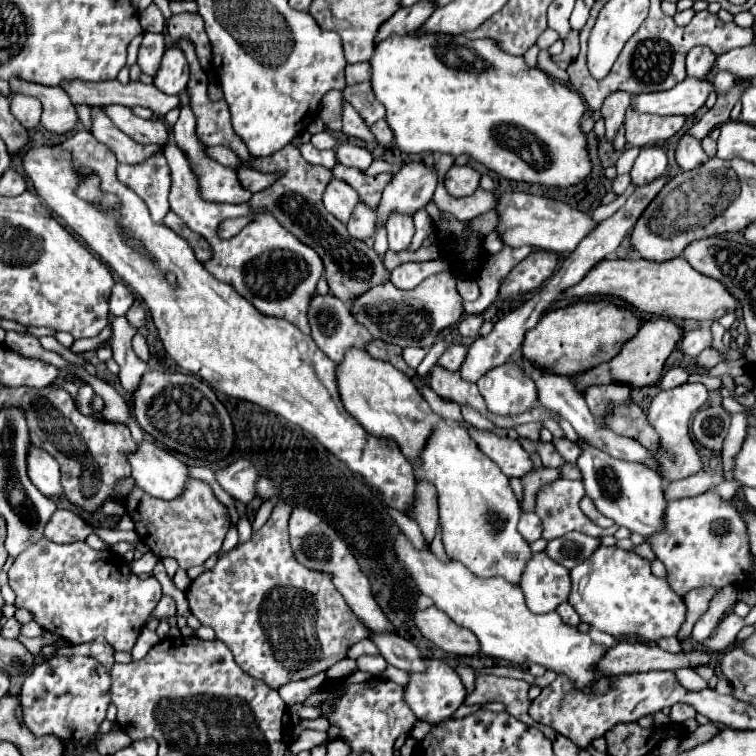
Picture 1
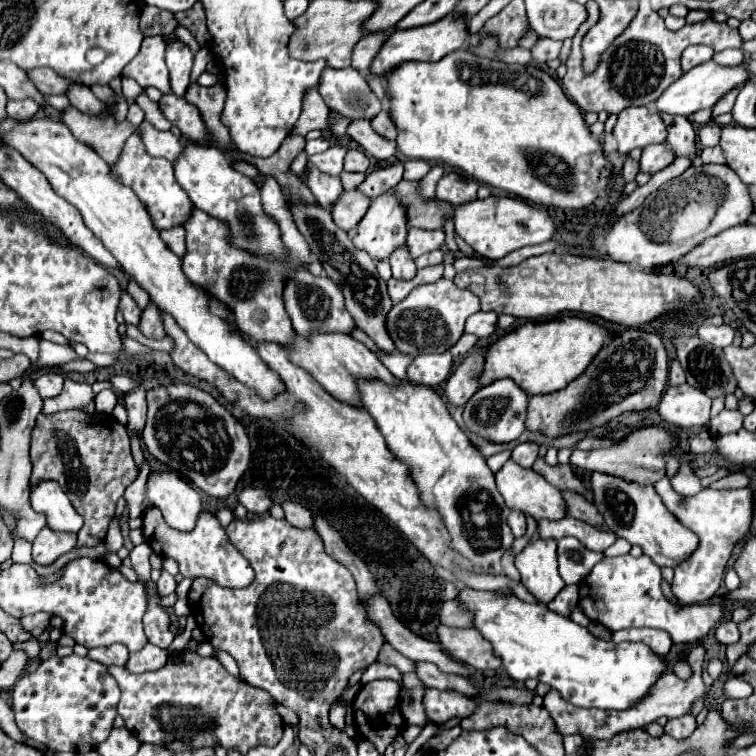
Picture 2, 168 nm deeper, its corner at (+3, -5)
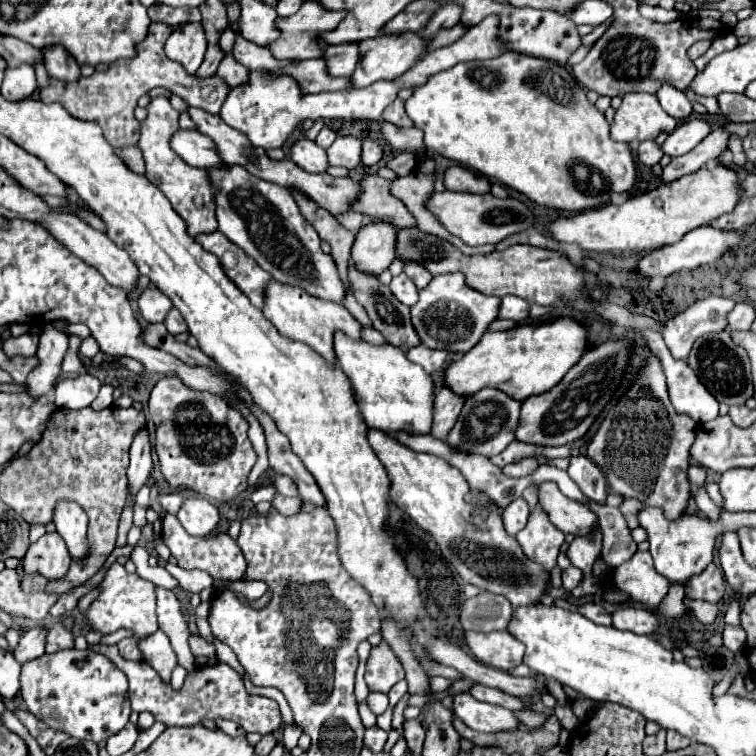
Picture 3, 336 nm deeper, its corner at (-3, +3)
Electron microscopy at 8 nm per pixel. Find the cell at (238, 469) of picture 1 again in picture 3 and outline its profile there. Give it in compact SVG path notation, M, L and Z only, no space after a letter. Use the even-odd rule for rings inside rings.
M276 493L274 499L272 499L272 507L278 513L282 513L282 515L294 515L294 513L298 513L300 511L300 505L302 505L302 499L300 497L298 499L286 499L284 495Z

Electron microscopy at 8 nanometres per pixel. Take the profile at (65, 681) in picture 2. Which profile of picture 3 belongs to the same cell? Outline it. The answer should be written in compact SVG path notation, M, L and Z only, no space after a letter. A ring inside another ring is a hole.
M62 649L24 663L20 695L28 711L50 729L94 743L106 741L110 735L124 729L132 713L126 675L122 675L122 671L106 655L90 649Z

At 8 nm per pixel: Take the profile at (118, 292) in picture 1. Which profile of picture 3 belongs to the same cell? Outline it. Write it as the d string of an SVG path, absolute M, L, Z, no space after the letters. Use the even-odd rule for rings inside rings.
M146 289L140 297L138 297L138 307L142 317L148 323L160 323L166 317L166 311L172 309L170 299L158 291L158 289Z

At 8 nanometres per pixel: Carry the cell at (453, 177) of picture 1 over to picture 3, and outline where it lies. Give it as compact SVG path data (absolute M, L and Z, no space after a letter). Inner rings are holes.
M452 165L444 171L444 185L448 191L466 191L466 193L488 193L490 179L478 175L462 165Z

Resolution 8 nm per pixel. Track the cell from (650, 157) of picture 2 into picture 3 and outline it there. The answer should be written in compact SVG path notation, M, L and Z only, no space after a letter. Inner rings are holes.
M688 119L684 123L680 123L676 127L676 131L672 131L668 135L668 139L662 143L662 151L664 155L668 157L678 157L678 155L684 155L688 151L692 151L708 133L710 133L710 125L708 121L702 121L702 119Z

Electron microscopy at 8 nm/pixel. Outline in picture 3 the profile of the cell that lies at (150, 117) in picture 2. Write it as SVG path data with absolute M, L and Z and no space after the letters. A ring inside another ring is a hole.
M160 95L154 97L148 107L146 107L148 115L146 119L140 123L140 141L138 147L144 155L144 163L146 163L146 179L154 185L160 187L160 191L168 197L168 201L172 203L172 209L184 219L188 235L198 235L198 233L210 233L216 231L216 217L214 217L214 189L208 183L208 175L204 169L196 169L190 167L188 163L184 163L178 155L174 155L174 151L170 151L170 135L178 129L178 111L170 105L168 97Z

